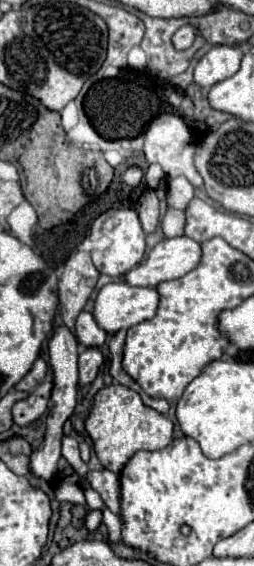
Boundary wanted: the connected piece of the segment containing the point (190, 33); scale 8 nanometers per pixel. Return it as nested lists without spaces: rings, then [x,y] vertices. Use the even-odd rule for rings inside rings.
[[[191,24],[179,28],[179,30],[173,34],[173,44],[175,44],[175,48],[177,48],[177,50],[189,48],[189,46],[193,44],[193,40],[195,40],[197,34],[199,34],[199,30],[197,30],[195,26],[191,26]]]

